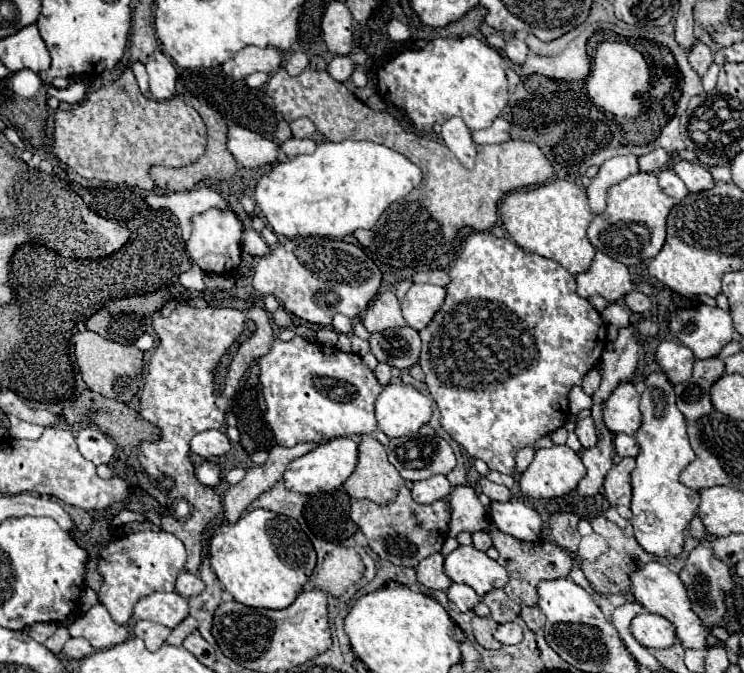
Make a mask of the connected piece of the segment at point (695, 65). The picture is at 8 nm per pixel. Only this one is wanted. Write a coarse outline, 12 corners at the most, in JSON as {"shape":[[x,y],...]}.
{"shape":[[700,41],[688,51],[692,69],[702,77],[714,59]]}

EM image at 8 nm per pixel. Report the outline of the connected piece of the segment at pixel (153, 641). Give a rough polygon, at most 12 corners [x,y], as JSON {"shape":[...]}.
{"shape":[[138,621],[134,635],[156,651],[170,629],[154,621]]}

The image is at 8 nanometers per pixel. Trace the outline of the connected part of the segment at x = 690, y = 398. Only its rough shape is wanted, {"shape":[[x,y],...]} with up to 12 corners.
{"shape":[[698,359],[674,387],[688,421],[712,411],[710,387],[724,375],[720,359]]}

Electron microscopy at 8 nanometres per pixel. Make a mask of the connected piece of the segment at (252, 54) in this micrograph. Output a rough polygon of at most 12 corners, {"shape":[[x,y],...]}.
{"shape":[[244,47],[222,65],[232,79],[274,73],[282,53]]}

